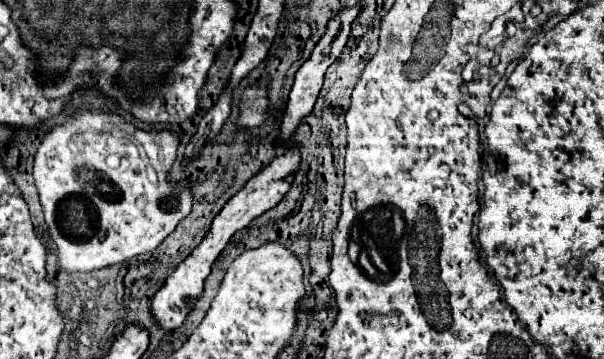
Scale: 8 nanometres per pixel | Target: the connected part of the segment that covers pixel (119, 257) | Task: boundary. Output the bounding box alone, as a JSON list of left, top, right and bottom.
[34,111,192,273]

